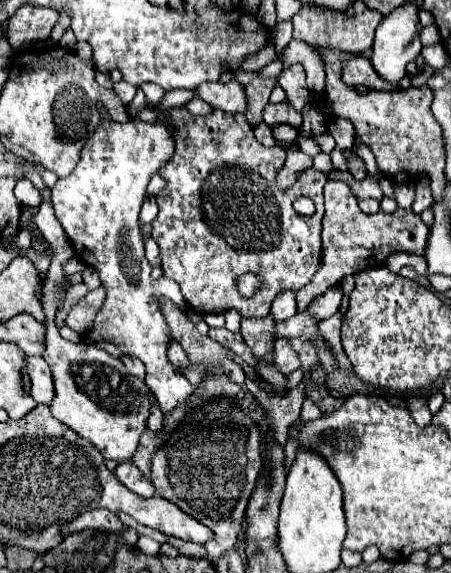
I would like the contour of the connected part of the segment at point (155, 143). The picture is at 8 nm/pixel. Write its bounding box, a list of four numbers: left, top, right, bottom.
[52,107,196,413]

